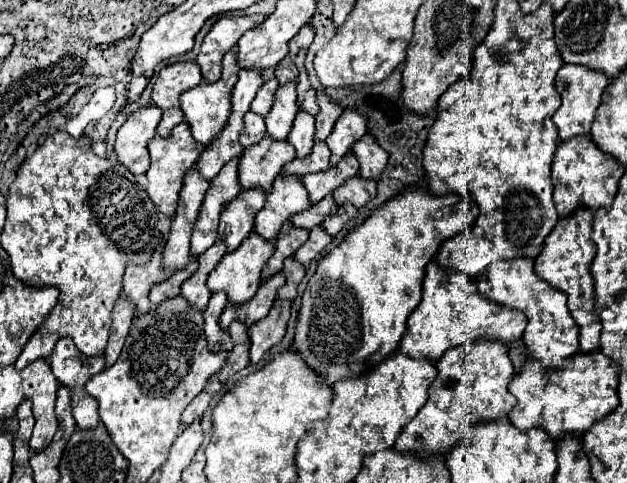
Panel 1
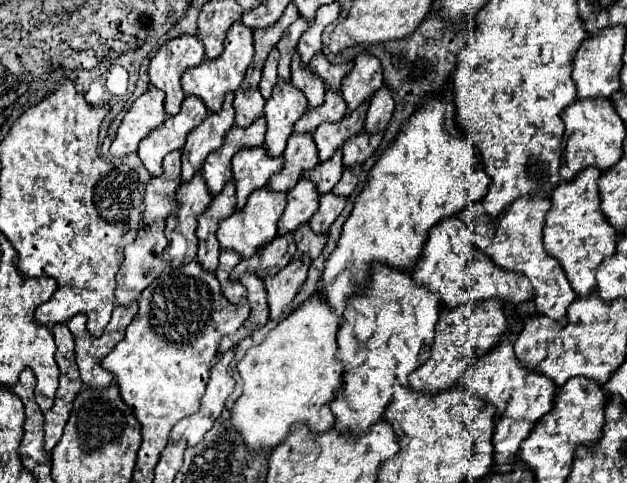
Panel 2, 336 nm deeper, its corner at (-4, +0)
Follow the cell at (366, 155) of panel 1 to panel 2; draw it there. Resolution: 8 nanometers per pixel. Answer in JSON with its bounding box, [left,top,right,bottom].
[365,84,393,134]

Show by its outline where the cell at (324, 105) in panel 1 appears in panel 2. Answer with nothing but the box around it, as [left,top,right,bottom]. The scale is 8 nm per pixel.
[309,52,353,88]

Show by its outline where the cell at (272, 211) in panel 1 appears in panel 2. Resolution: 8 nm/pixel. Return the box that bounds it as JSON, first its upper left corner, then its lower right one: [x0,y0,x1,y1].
[269,132,319,192]

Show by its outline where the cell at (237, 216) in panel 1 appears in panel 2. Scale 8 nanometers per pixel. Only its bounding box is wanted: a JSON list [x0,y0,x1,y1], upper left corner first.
[233,146,283,210]

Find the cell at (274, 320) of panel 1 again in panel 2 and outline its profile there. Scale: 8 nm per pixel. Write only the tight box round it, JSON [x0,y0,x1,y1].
[263,254,311,320]

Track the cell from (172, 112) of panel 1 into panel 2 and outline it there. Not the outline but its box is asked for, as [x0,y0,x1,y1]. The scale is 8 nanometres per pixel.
[149,34,205,114]

